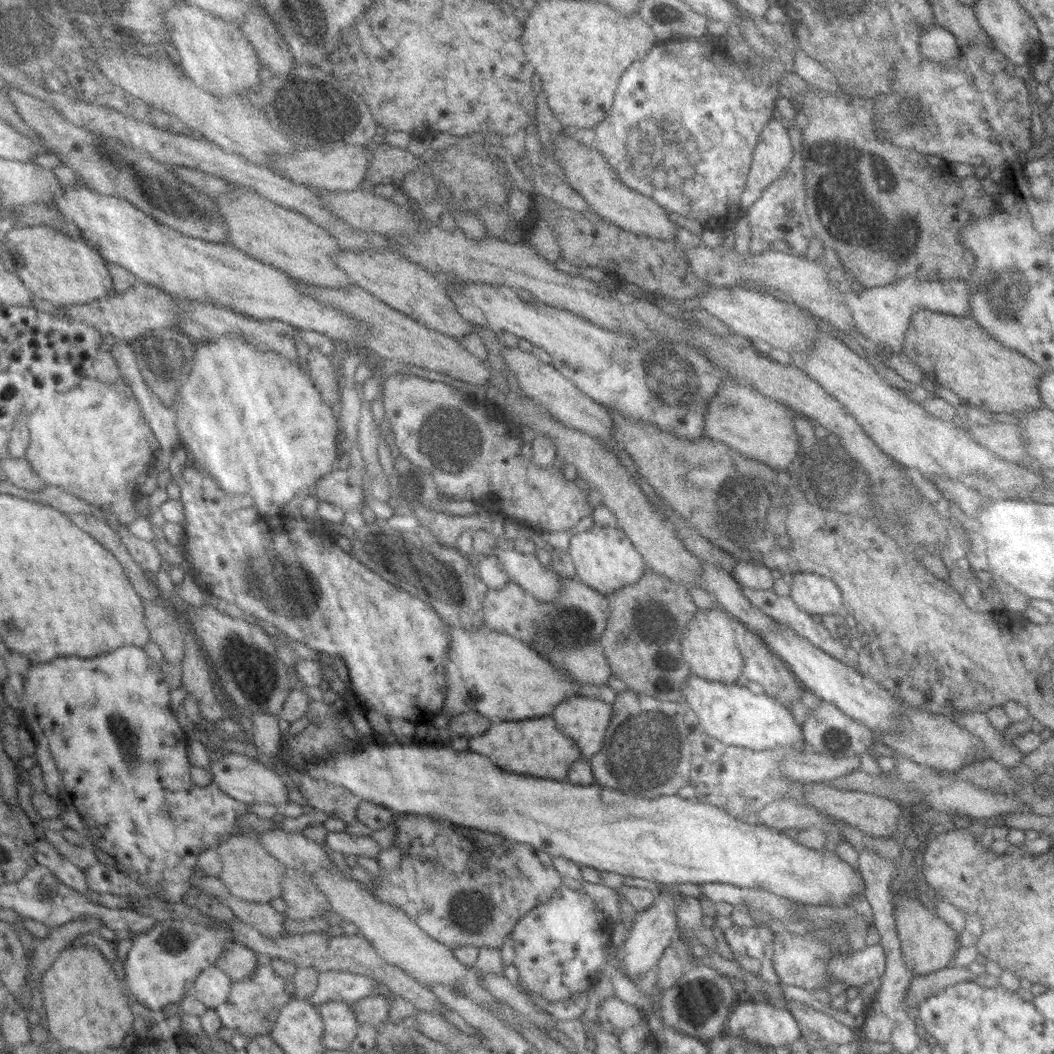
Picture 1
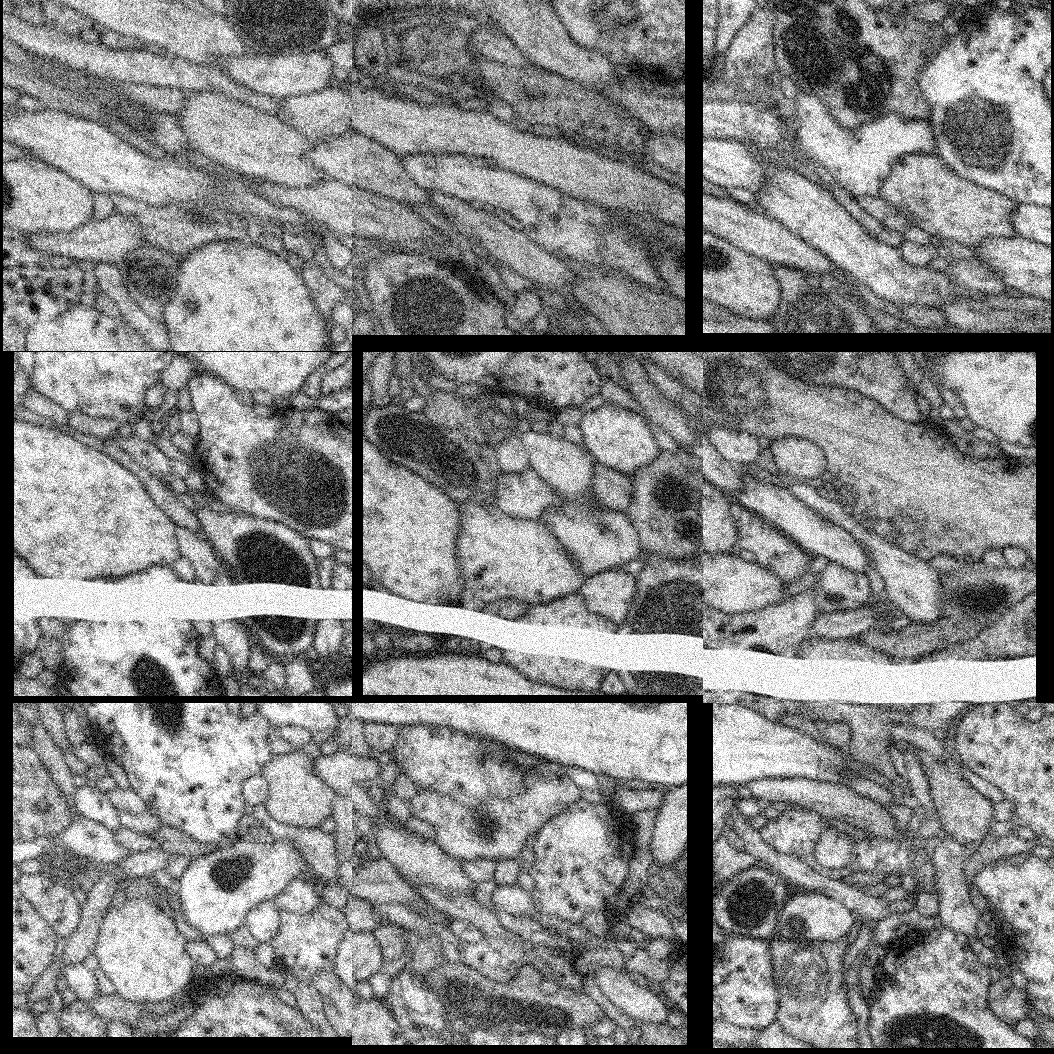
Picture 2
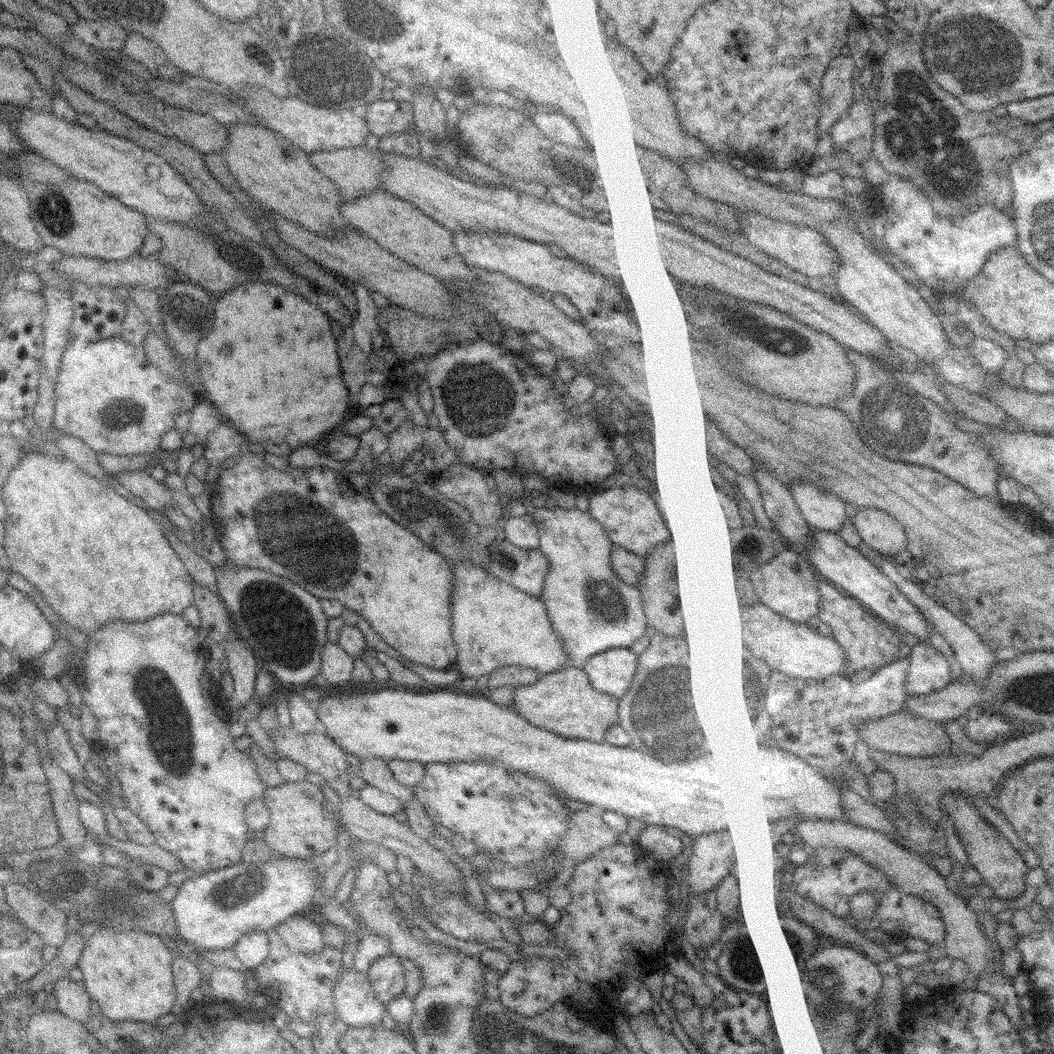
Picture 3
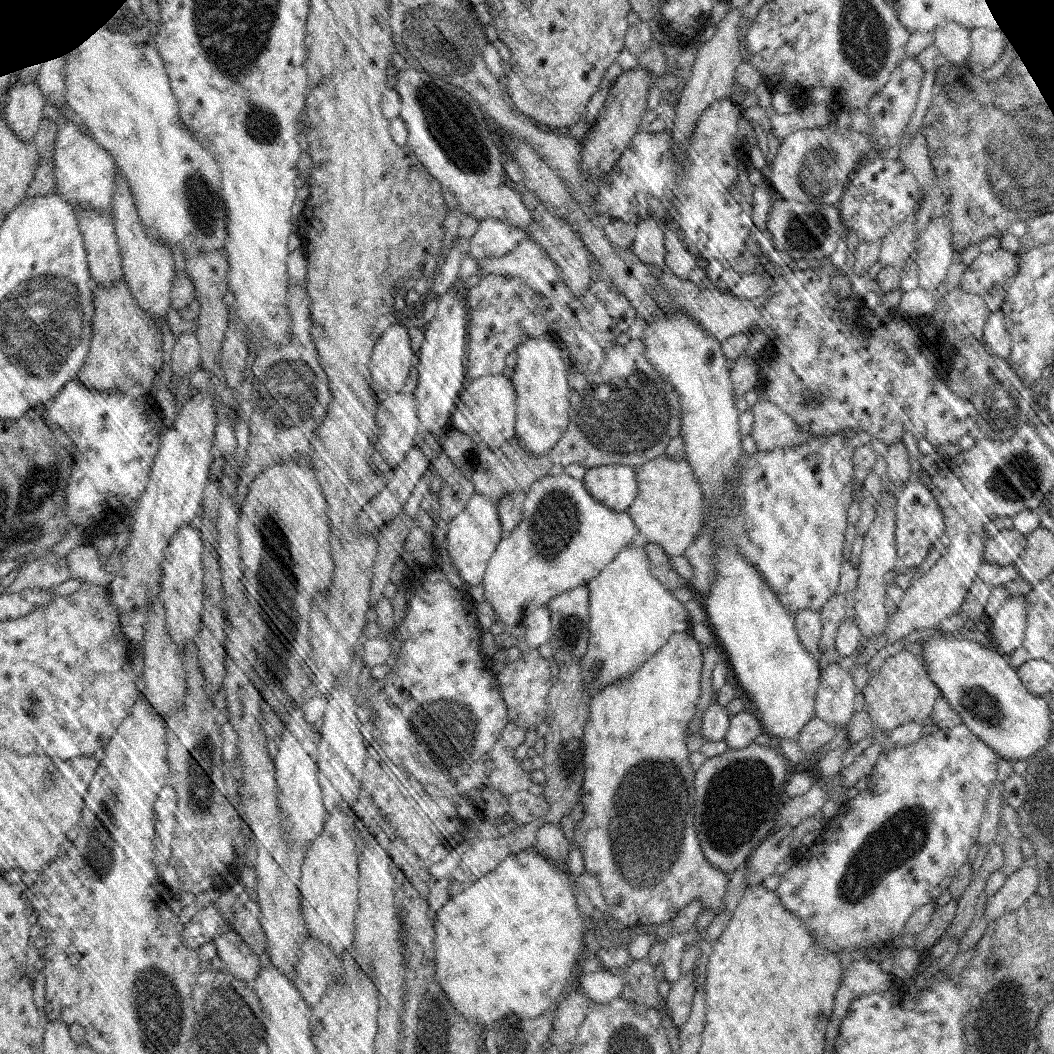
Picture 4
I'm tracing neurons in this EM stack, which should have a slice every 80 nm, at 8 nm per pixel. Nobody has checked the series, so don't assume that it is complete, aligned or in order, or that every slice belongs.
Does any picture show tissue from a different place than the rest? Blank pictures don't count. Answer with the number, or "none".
none

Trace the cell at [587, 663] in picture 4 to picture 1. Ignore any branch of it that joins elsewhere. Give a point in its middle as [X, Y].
[505, 679]

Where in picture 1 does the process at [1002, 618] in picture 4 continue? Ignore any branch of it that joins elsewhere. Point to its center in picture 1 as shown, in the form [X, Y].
[241, 962]

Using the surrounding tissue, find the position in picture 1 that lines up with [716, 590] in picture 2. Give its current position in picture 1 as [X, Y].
[716, 720]

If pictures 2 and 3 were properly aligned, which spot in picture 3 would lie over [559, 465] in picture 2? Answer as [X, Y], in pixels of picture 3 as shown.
[568, 541]

